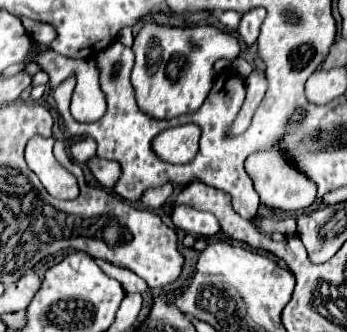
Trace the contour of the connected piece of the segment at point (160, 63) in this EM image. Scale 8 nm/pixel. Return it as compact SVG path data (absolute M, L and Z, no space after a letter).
M145 23L135 35L133 43L135 67L131 83L139 97L141 111L159 119L179 117L197 111L213 83L213 63L219 59L237 59L239 41L211 25L169 27L159 23Z

